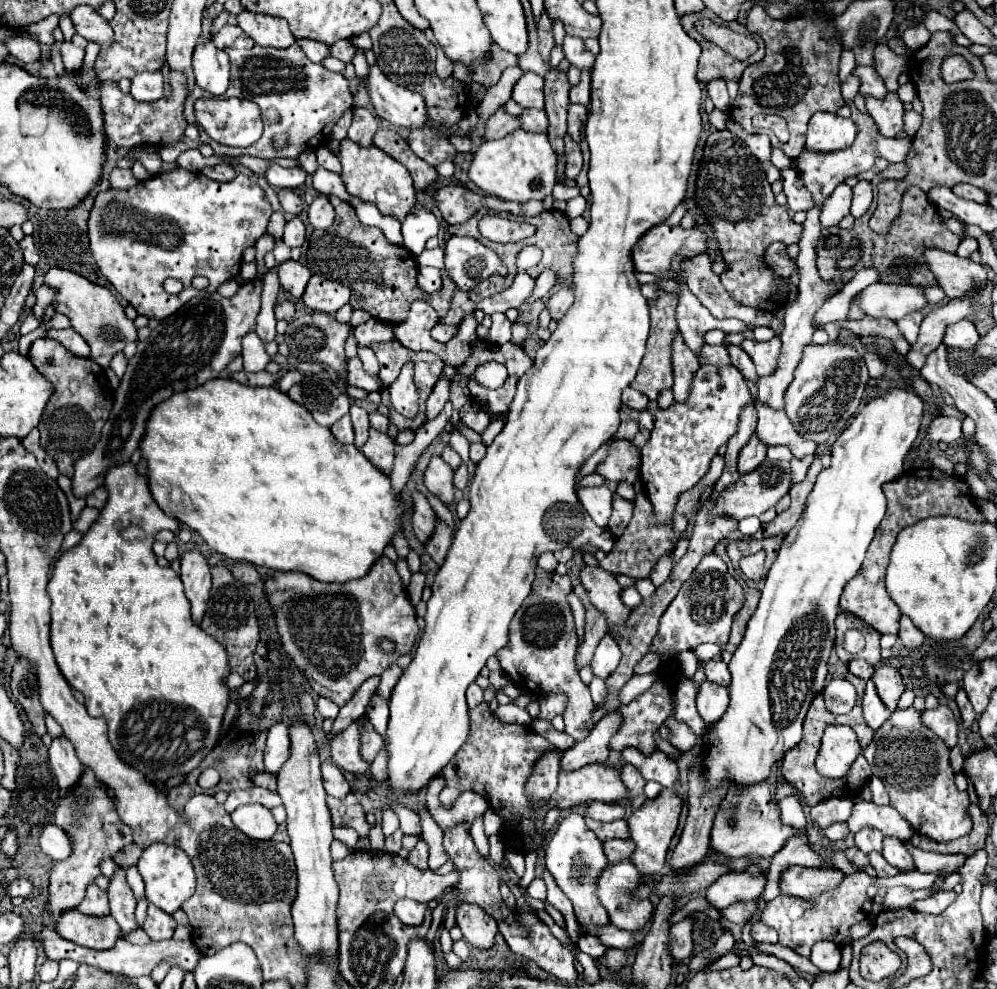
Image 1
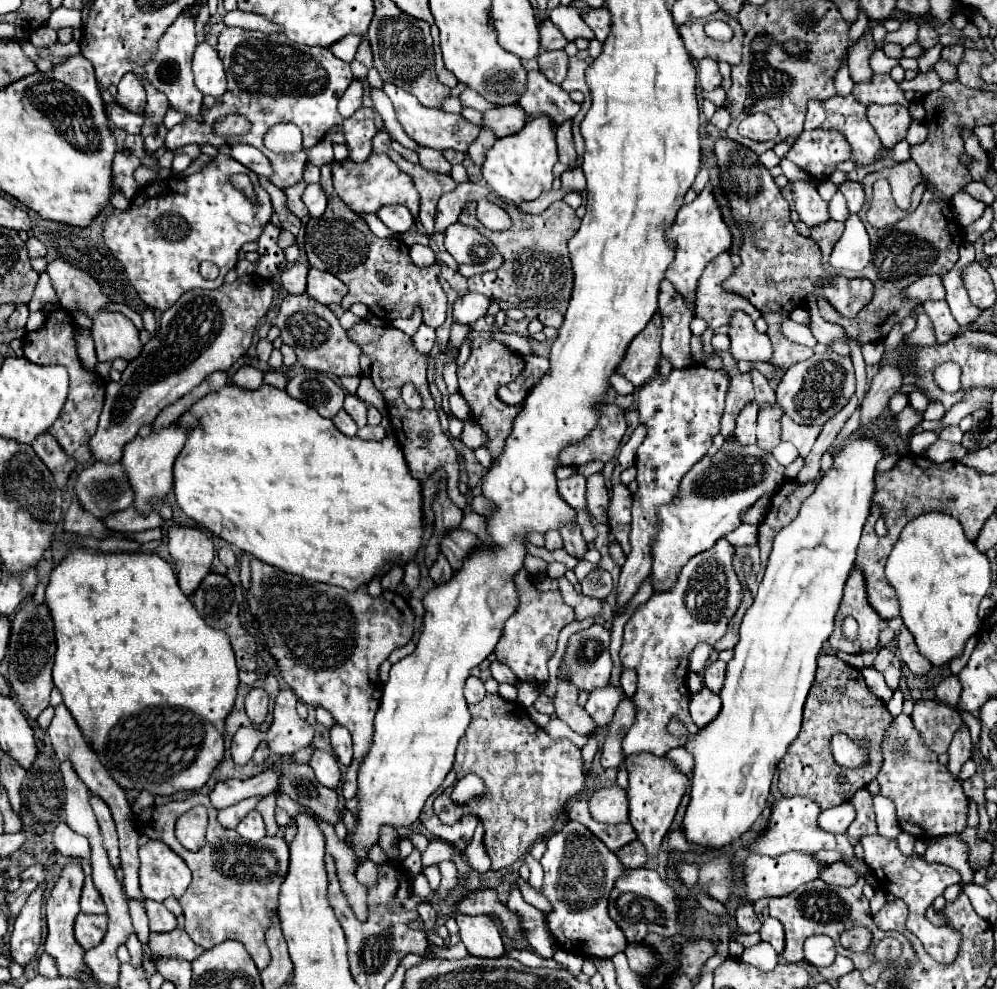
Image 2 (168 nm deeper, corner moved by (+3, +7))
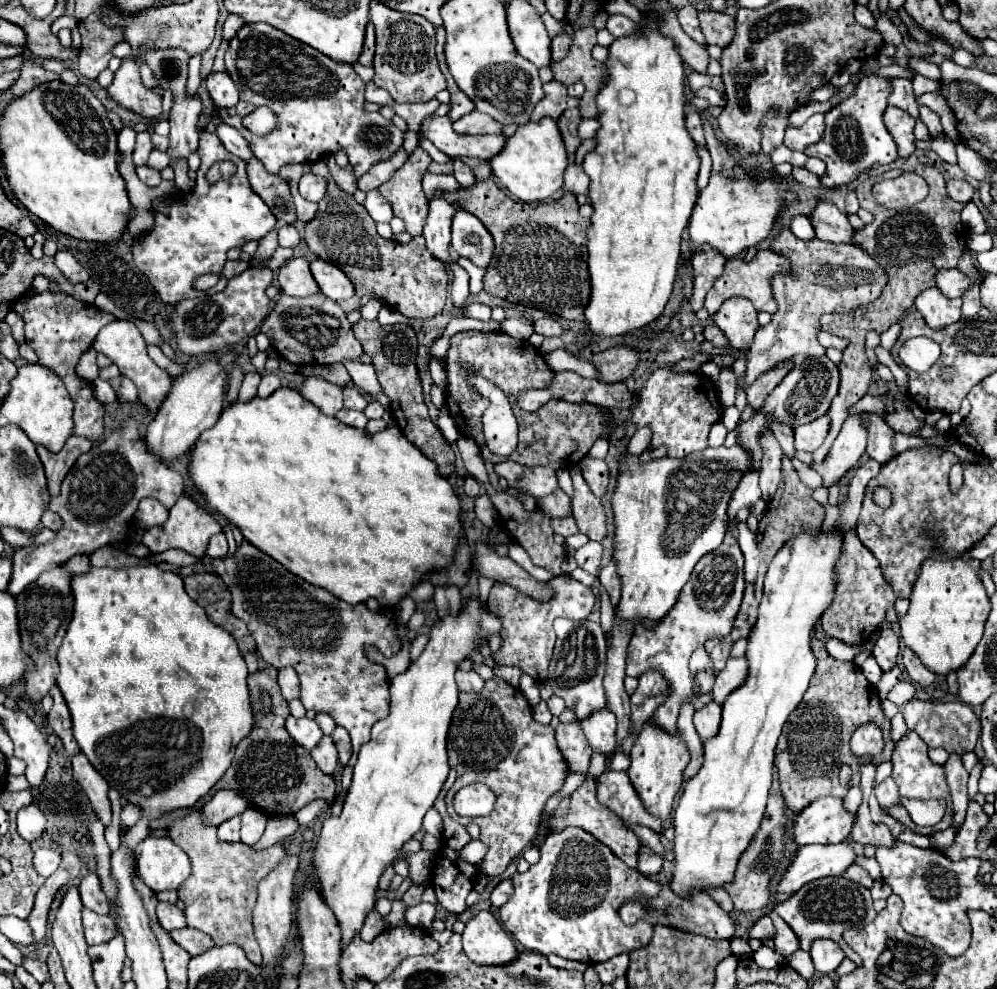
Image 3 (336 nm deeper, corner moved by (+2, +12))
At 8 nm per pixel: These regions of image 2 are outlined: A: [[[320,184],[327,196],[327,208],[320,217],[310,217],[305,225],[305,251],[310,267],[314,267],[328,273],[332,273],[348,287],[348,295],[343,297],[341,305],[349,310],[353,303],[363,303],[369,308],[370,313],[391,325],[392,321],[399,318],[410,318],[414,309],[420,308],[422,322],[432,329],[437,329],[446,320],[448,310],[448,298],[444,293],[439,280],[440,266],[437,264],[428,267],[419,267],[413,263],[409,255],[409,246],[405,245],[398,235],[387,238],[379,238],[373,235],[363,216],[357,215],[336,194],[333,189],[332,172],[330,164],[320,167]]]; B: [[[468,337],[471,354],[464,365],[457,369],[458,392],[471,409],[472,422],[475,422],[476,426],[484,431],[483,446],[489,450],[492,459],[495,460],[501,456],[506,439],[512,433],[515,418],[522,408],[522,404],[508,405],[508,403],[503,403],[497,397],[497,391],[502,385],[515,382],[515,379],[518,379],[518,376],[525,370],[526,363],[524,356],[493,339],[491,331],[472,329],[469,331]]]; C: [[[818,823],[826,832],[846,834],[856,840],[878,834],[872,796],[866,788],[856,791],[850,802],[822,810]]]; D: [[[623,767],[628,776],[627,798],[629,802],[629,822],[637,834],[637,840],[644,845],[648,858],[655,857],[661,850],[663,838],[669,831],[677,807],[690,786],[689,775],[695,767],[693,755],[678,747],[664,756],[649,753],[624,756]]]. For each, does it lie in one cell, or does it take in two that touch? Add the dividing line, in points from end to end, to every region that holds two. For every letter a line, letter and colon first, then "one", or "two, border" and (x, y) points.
A: one
B: one
C: two, border (850, 801), (853, 805), (855, 816), (846, 828), (846, 833)
D: two, border (663, 756), (666, 756), (688, 775)

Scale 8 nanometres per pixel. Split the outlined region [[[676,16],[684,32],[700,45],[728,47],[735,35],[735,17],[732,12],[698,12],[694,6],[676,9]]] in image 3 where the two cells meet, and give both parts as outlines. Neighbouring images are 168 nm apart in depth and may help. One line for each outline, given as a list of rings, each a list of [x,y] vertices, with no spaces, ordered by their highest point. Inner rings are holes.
[[[691,5],[676,9],[678,22],[680,23],[680,27],[684,29],[684,32],[688,33],[700,45],[706,46],[705,39],[699,28],[698,14],[699,12],[696,7]]]
[[[702,11],[697,17],[706,46],[714,44],[724,49],[731,44],[735,35],[735,17],[732,12]]]

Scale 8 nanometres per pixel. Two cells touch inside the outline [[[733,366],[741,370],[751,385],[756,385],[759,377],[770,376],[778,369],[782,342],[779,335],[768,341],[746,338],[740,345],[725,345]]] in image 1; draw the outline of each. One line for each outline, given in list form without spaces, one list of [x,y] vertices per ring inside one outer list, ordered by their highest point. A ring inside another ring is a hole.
[[[774,335],[768,341],[746,338],[739,346],[754,361],[757,376],[770,376],[770,374],[774,374],[774,371],[778,369],[782,350],[782,342],[779,335]]]
[[[728,343],[725,345],[725,348],[730,355],[732,365],[738,368],[738,370],[741,370],[742,374],[746,380],[749,380],[751,385],[756,385],[759,376],[757,376],[752,358],[750,358],[745,350],[739,345]]]

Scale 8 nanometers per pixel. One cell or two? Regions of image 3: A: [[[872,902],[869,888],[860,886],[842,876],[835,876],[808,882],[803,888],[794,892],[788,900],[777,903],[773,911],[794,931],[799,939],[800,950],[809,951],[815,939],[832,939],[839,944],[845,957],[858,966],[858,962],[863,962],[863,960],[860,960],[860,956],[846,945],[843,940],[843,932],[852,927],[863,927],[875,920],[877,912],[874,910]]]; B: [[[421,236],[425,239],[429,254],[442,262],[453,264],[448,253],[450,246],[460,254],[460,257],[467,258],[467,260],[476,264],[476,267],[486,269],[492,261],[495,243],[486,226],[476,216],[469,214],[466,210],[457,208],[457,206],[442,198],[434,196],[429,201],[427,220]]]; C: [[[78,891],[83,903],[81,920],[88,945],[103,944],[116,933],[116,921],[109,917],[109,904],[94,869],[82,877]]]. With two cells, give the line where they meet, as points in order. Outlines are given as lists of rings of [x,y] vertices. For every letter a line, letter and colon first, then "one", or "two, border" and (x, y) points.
A: one
B: two, border (458, 208), (451, 219), (451, 245)
C: two, border (83, 907), (88, 907), (99, 914), (108, 915)

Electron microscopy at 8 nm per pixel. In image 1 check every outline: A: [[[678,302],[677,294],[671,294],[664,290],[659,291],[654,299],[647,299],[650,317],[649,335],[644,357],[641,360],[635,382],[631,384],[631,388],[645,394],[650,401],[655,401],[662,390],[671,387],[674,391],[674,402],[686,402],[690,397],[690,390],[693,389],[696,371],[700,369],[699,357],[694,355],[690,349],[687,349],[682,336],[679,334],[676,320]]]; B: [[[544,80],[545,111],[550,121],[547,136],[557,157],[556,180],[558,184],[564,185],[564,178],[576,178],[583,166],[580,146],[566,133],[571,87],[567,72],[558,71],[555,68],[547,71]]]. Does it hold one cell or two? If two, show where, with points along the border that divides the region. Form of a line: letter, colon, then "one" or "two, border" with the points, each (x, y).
A: two, border (678, 333), (671, 345), (671, 365), (673, 371), (671, 387)
B: two, border (566, 133), (562, 138), (565, 155), (564, 173), (566, 177)

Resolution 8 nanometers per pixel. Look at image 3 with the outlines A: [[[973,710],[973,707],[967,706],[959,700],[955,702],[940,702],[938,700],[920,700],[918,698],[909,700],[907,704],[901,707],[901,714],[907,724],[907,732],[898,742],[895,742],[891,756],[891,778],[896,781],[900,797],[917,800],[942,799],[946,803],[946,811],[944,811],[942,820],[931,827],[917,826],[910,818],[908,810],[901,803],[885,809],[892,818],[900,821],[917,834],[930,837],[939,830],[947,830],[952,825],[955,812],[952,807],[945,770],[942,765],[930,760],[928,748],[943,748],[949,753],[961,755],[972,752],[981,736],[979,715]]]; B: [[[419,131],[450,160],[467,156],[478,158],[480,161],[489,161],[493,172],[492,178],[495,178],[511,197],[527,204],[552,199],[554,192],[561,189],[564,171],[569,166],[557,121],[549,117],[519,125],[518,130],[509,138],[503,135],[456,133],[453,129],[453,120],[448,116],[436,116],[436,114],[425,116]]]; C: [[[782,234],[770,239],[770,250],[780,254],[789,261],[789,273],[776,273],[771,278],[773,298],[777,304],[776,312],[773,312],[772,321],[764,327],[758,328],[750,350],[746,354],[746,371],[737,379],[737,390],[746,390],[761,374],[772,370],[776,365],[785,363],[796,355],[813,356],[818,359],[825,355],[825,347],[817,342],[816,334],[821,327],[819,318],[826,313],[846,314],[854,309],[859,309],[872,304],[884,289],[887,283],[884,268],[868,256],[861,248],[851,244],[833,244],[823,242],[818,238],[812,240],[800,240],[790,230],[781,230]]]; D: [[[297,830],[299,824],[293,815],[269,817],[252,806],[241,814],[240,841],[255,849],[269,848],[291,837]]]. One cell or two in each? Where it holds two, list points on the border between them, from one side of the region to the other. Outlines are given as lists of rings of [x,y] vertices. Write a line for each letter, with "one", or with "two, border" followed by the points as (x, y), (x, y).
A: two, border (907, 729), (912, 730), (929, 746)
B: two, border (505, 138), (502, 148), (490, 161)
C: one
D: two, border (269, 817), (262, 835), (254, 846)

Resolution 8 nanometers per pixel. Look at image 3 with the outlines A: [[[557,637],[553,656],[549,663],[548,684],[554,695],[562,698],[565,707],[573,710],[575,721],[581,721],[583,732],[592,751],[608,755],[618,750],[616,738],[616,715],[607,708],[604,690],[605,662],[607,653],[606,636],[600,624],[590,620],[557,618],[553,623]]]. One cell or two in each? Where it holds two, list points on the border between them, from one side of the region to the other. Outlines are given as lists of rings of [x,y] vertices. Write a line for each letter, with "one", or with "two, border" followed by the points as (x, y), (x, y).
A: two, border (604, 704), (601, 708), (597, 708), (589, 713), (582, 721)

